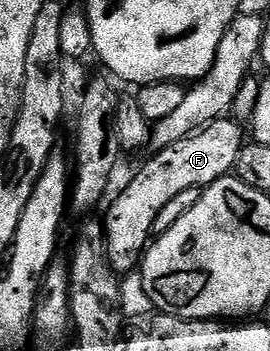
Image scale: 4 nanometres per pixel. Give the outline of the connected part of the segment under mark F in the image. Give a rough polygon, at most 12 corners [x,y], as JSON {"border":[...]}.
{"border":[[223,117],[154,151],[104,218],[130,273],[160,209],[234,171],[241,122]]}

